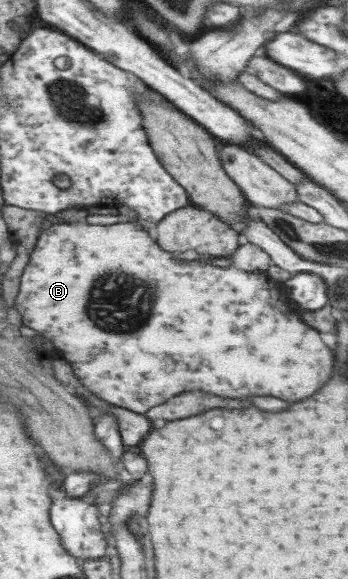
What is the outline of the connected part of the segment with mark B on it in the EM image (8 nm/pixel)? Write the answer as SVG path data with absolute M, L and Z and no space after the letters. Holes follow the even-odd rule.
M78 221L76 223L54 222L41 232L36 249L32 253L32 259L30 259L22 279L24 281L22 281L22 289L20 289L16 307L22 313L24 323L28 327L48 335L48 339L56 339L56 347L60 347L60 351L64 351L64 359L68 359L68 363L72 363L72 367L76 369L75 374L92 394L108 403L136 413L145 414L150 411L150 407L160 405L166 399L172 399L184 391L194 391L194 389L204 389L204 391L210 391L210 393L216 393L222 397L246 399L250 395L274 395L284 401L300 401L302 397L312 395L332 375L332 357L328 355L328 347L320 341L320 337L314 329L310 329L308 325L304 325L298 319L298 315L292 317L292 313L288 311L290 305L286 305L286 301L282 301L282 297L280 297L283 294L282 291L286 291L285 295L289 296L288 290L285 289L285 283L272 279L266 273L256 275L256 273L248 273L248 271L242 271L236 267L216 267L216 265L210 265L204 261L182 263L182 255L164 251L156 243L156 239L148 233L148 230L138 223L90 225L85 221L84 223L78 223ZM80 367L90 371L90 379L80 377ZM92 371L98 371L98 373L106 371L106 381L94 381Z

